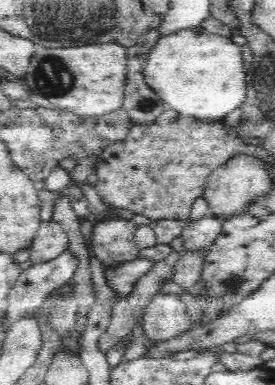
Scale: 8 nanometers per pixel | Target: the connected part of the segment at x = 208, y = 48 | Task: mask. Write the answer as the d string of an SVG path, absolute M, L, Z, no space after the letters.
M201 26L160 34L145 55L141 74L146 85L149 85L167 108L175 109L185 116L223 119L231 111L241 107L246 99L245 85L248 74L247 69L243 67L240 47L230 38L209 33Z

